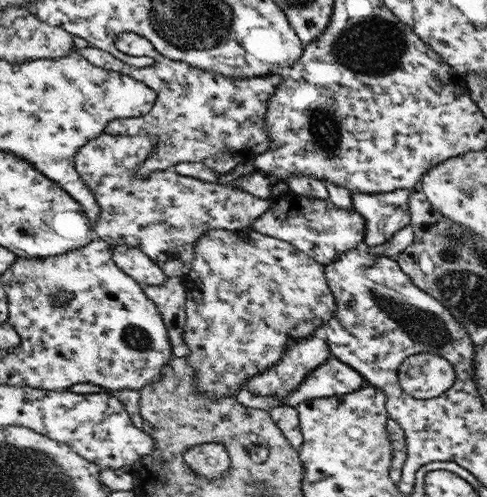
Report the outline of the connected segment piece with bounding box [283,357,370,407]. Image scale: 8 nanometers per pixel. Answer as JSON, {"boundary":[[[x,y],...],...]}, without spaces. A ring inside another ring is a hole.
{"boundary":[[[332,357],[316,367],[310,375],[305,376],[299,389],[290,393],[283,400],[283,404],[295,407],[314,398],[348,394],[366,384],[370,385],[359,372],[356,372],[356,369]]]}

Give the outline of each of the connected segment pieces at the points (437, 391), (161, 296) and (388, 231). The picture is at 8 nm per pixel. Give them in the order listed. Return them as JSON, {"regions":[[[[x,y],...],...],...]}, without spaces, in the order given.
{"regions":[[[[430,352],[415,354],[400,364],[399,385],[410,396],[436,398],[455,384],[455,367],[447,358]]],[[[168,277],[161,285],[143,285],[143,291],[147,296],[155,301],[163,320],[166,322],[167,332],[170,334],[172,355],[177,358],[184,358],[190,355],[190,349],[184,340],[184,327],[187,314],[185,313],[186,287],[183,285],[181,277]]],[[[408,189],[387,193],[351,192],[353,208],[367,222],[362,247],[384,244],[392,235],[411,226],[411,193]]]]}

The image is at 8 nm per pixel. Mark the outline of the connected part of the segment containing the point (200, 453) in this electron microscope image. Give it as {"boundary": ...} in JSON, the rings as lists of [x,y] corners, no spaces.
{"boundary":[[[218,443],[196,445],[186,452],[185,459],[191,476],[201,478],[220,478],[231,466],[226,447]]]}

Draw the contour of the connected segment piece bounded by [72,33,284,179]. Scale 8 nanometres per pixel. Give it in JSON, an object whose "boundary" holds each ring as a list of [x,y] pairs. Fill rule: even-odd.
{"boundary":[[[134,33],[120,34],[115,41],[115,46],[120,52],[128,53],[130,56],[152,57],[155,60],[154,64],[146,68],[134,68],[132,65],[121,61],[119,57],[112,56],[112,53],[90,46],[86,48],[73,46],[72,53],[78,51],[85,59],[100,68],[135,77],[135,80],[142,81],[144,85],[155,92],[155,107],[147,115],[130,119],[115,119],[106,128],[106,132],[114,136],[147,134],[158,139],[156,152],[146,158],[146,161],[141,164],[139,172],[137,172],[141,179],[145,179],[151,172],[170,169],[174,165],[182,163],[204,163],[220,176],[226,175],[230,174],[237,164],[252,165],[256,156],[268,151],[269,136],[264,128],[264,119],[266,119],[270,98],[275,94],[278,84],[283,82],[284,75],[267,74],[266,76],[234,79],[229,76],[222,76],[217,72],[206,72],[184,61],[170,60],[162,56],[149,40]]]}

